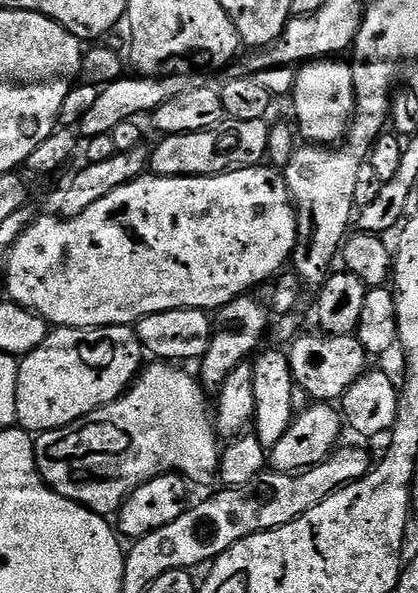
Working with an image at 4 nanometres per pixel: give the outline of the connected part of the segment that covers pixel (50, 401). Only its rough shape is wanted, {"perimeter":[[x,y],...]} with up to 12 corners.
{"perimeter":[[56,327],[19,360],[18,427],[69,426],[144,364],[134,327]]}

